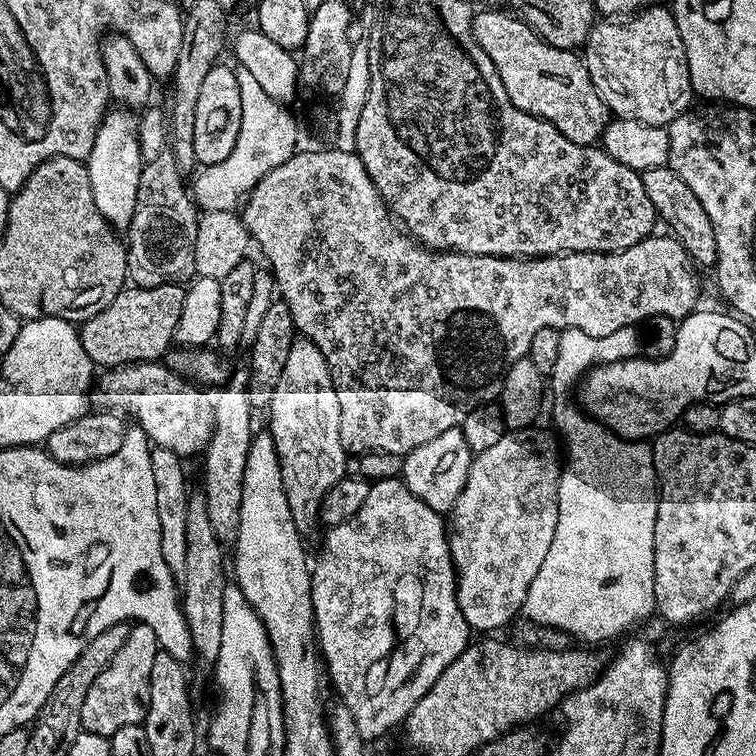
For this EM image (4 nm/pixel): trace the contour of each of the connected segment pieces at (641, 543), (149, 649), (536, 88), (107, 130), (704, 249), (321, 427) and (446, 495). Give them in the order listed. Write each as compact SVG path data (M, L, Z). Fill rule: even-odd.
M564 400L557 402L552 420L566 449L558 482L558 526L554 526L554 538L550 550L546 550L546 559L538 574L534 574L534 582L530 582L522 612L534 623L544 624L536 626L561 634L569 632L580 642L612 640L656 612L654 522L658 489L652 450L643 440L623 440L599 420L592 419L579 407L571 408Z
M133 623L126 642L122 642L122 650L110 658L106 670L94 678L94 686L90 686L86 694L80 723L83 731L111 738L122 726L144 723L150 702L150 666L154 666L157 651L158 641L154 630L145 624Z
M477 11L472 18L472 33L478 46L486 50L490 62L494 62L498 78L502 78L502 86L506 86L506 94L510 94L510 102L514 102L518 110L526 110L553 124L562 135L570 138L570 142L595 145L604 135L604 127L609 122L610 113L604 99L598 94L583 59L575 51L550 46L525 20L509 11L503 11Z
M128 110L116 111L120 112L109 111L98 126L98 134L94 138L94 146L88 155L86 167L90 174L90 190L94 190L94 206L98 206L98 214L102 214L102 218L106 218L106 222L113 228L126 230L134 218L140 175L146 161L142 158L138 144L137 117Z
M667 166L648 168L640 173L640 177L642 178L642 186L646 186L646 195L650 198L650 206L654 206L657 217L662 221L662 224L668 227L665 229L675 236L677 242L688 251L688 259L701 269L703 269L702 267L708 268L708 270L715 269L718 258L718 242L714 242L714 226L710 226L710 217L706 215L702 202L698 202L694 190L690 190L690 186L686 186L686 182L682 182L682 178L678 178L678 174L674 174L674 170Z
M298 338L290 346L282 379L278 382L278 390L274 390L274 398L268 404L266 415L266 430L272 435L282 470L286 502L290 502L290 518L294 518L294 526L301 537L309 538L320 524L320 507L326 494L346 475L338 394L332 388L326 358L322 358L322 350L318 350L314 342Z
M460 428L445 430L443 434L438 434L438 438L430 438L430 442L404 456L404 485L408 487L410 494L422 498L422 502L426 502L430 510L441 514L451 513L452 507L458 502L458 494L462 494L466 486L473 455L470 446L466 446L466 438Z

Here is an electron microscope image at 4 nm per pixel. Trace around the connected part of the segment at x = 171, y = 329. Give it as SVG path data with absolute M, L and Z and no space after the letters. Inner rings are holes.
M163 284L153 288L125 287L123 292L94 318L79 325L82 348L93 365L111 370L126 364L156 362L173 347L176 327L182 318L182 302L186 288L184 284Z

